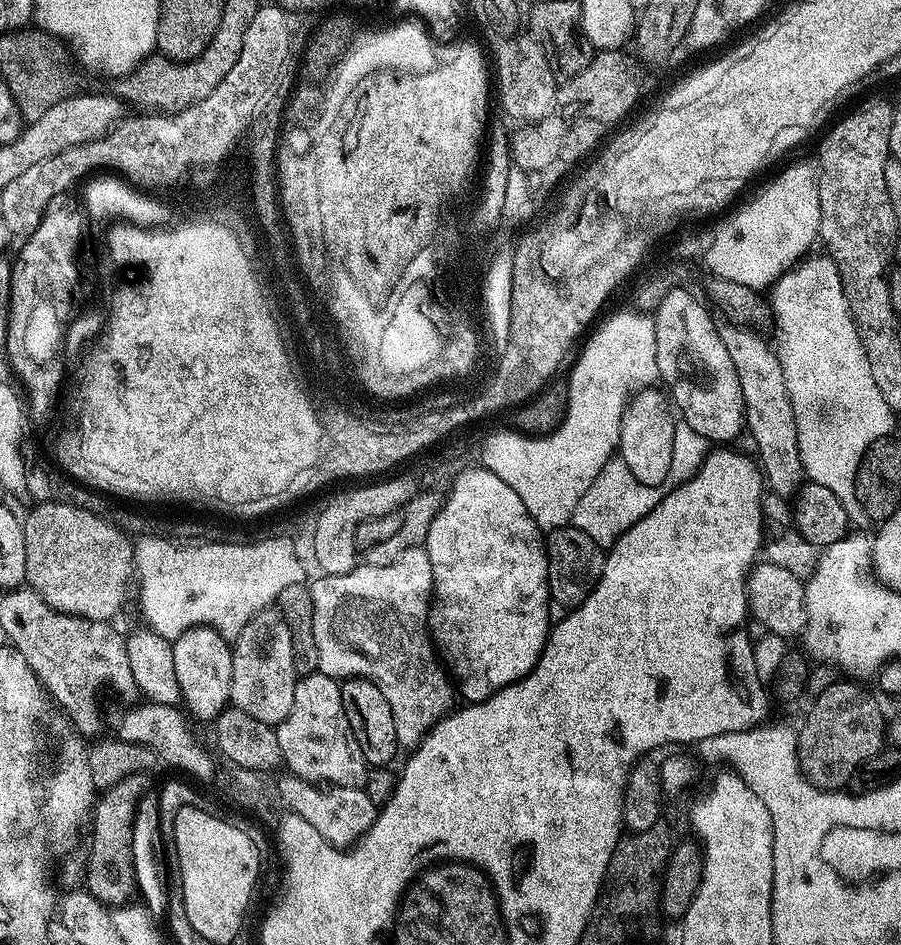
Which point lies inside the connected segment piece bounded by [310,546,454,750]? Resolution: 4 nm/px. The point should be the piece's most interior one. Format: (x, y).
(371, 624)

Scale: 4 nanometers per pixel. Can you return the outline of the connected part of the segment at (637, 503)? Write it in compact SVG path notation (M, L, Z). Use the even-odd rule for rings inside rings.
M679 419L675 424L674 450L666 478L661 484L654 486L646 486L645 483L638 482L624 459L619 456L609 458L599 470L591 486L578 500L570 521L571 525L589 534L600 547L611 547L617 537L628 530L634 522L645 517L666 493L671 492L685 480L689 480L697 472L710 451L710 442L704 435L698 434L686 421Z

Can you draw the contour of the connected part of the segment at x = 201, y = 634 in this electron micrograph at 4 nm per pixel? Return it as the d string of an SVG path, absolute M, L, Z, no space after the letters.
M191 628L171 641L174 654L174 674L178 674L179 699L193 721L215 721L218 713L230 704L232 677L232 644L212 628Z

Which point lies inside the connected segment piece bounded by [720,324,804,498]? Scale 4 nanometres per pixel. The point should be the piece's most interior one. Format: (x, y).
(769, 416)

